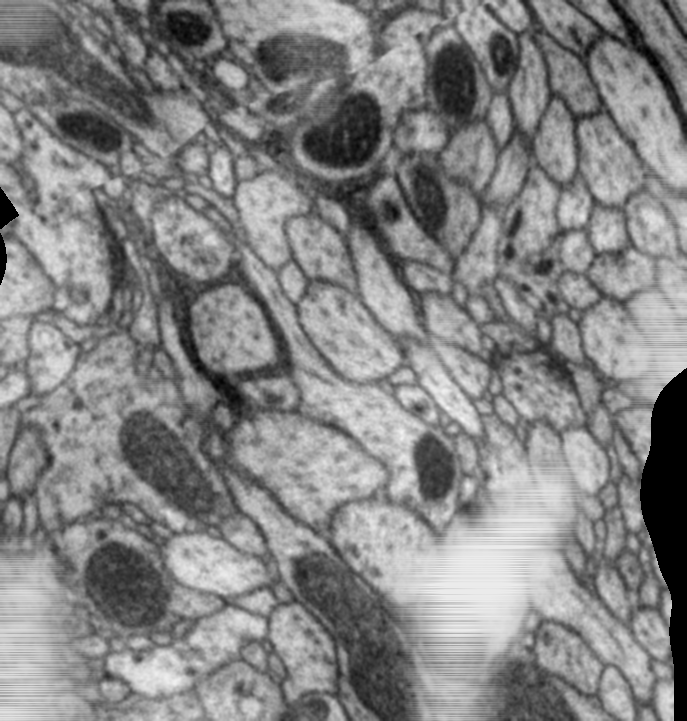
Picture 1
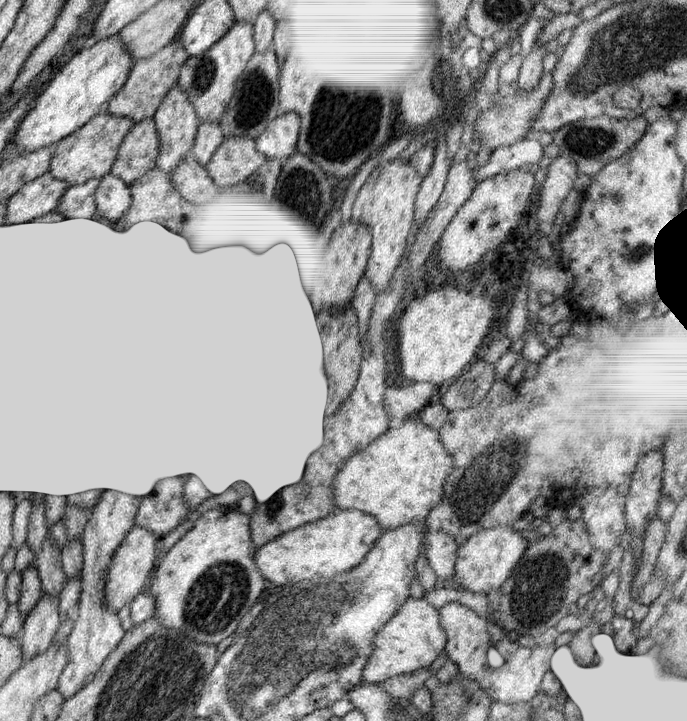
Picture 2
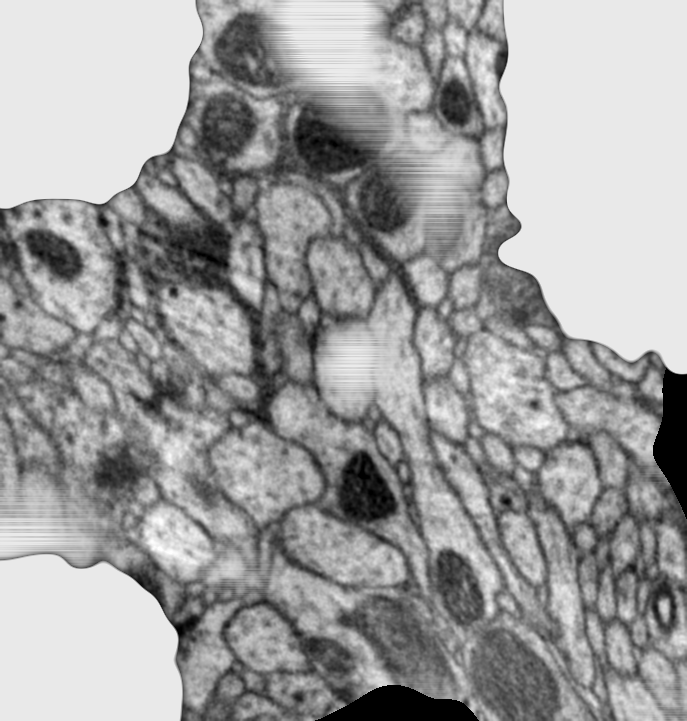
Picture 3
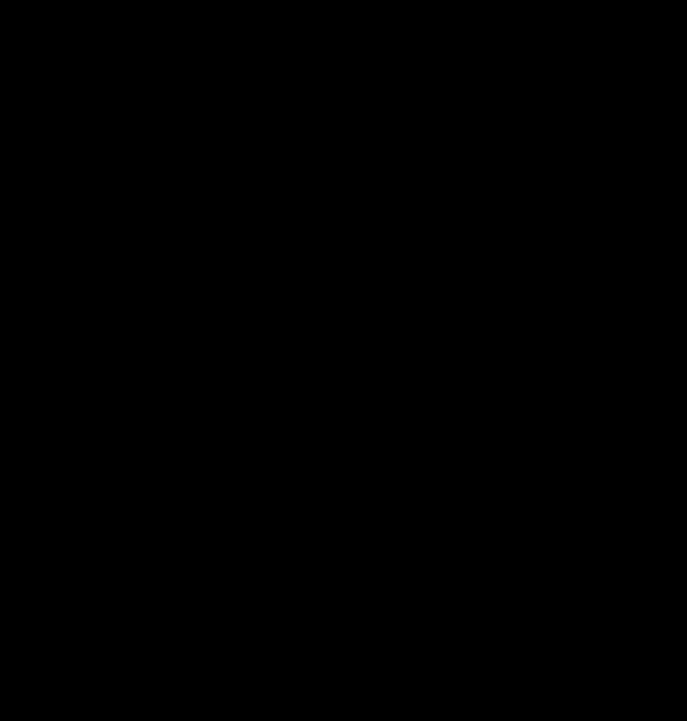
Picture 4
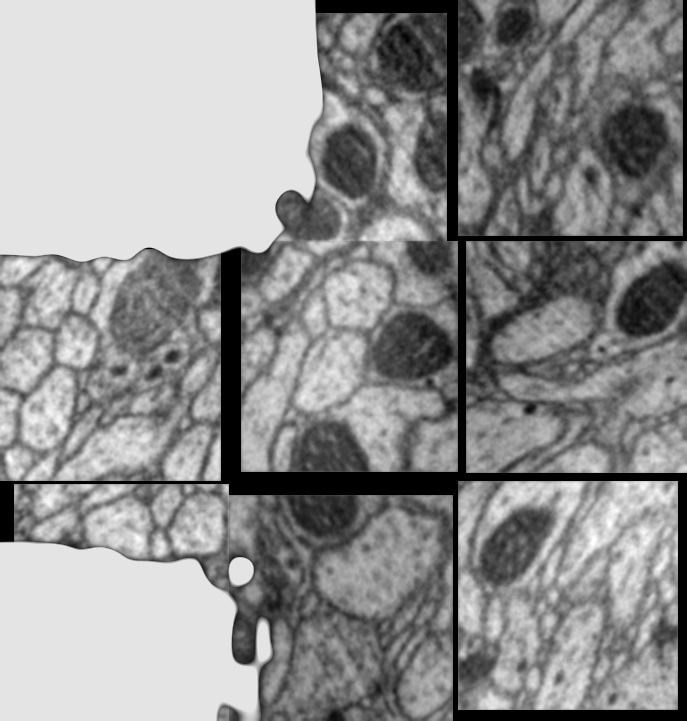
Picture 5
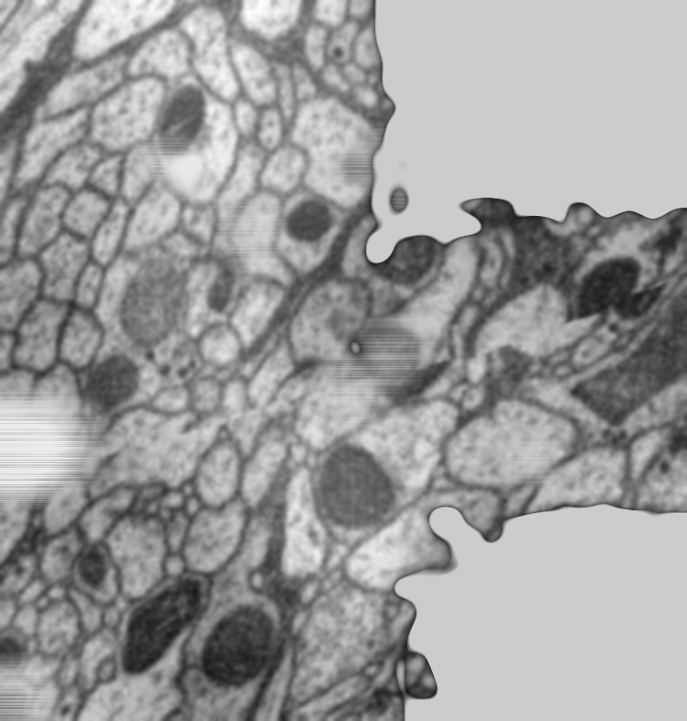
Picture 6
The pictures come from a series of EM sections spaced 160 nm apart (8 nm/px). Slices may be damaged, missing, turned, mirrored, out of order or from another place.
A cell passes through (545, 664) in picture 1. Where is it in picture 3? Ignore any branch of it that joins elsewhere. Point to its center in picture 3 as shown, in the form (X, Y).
(570, 638)

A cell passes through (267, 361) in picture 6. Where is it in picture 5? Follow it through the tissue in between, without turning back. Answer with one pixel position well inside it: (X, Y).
(315, 318)

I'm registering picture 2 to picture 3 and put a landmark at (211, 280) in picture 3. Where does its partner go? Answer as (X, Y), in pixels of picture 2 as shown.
(461, 278)

